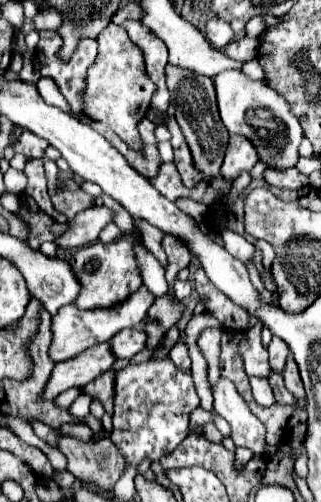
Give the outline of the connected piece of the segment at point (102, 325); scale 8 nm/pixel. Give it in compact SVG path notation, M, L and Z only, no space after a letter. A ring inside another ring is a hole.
M140 286L130 300L122 302L118 308L94 308L94 310L78 310L74 304L66 304L58 310L58 314L52 316L52 342L48 348L48 356L54 362L70 360L78 356L78 352L84 352L84 348L90 348L94 344L110 340L114 332L120 332L122 328L134 328L138 322L146 318L148 308L152 306L154 296L148 294L146 286Z

